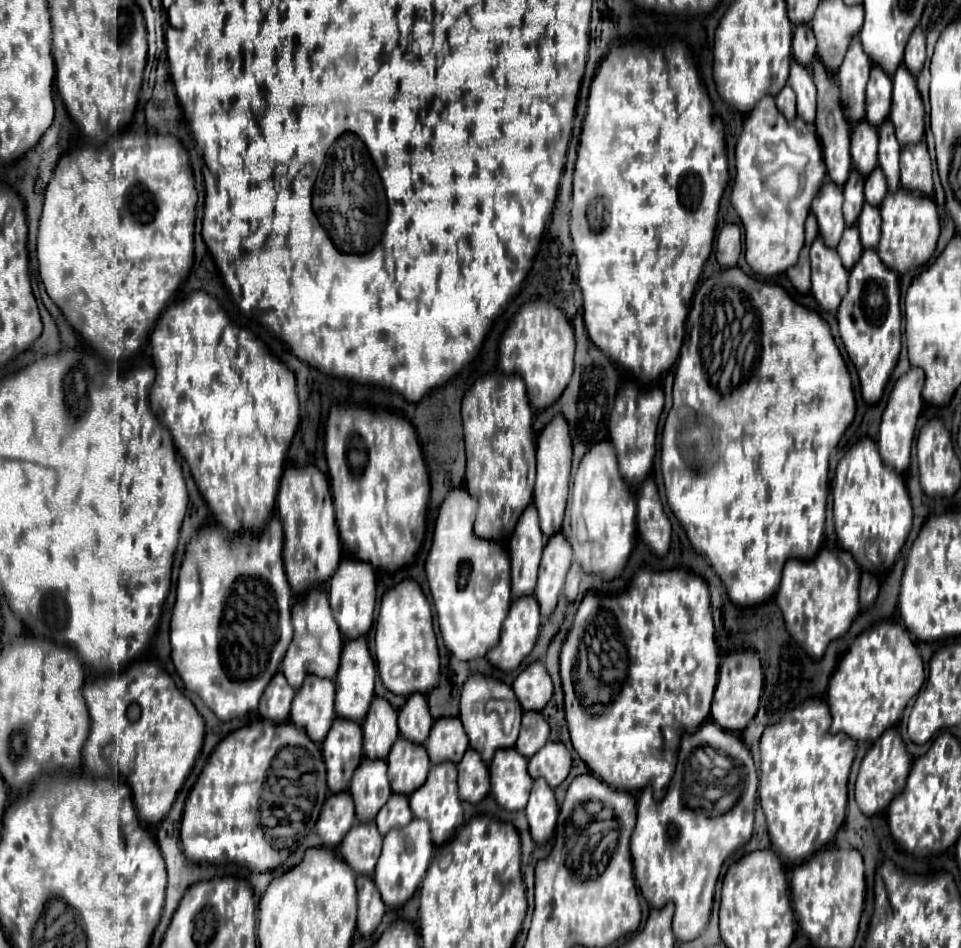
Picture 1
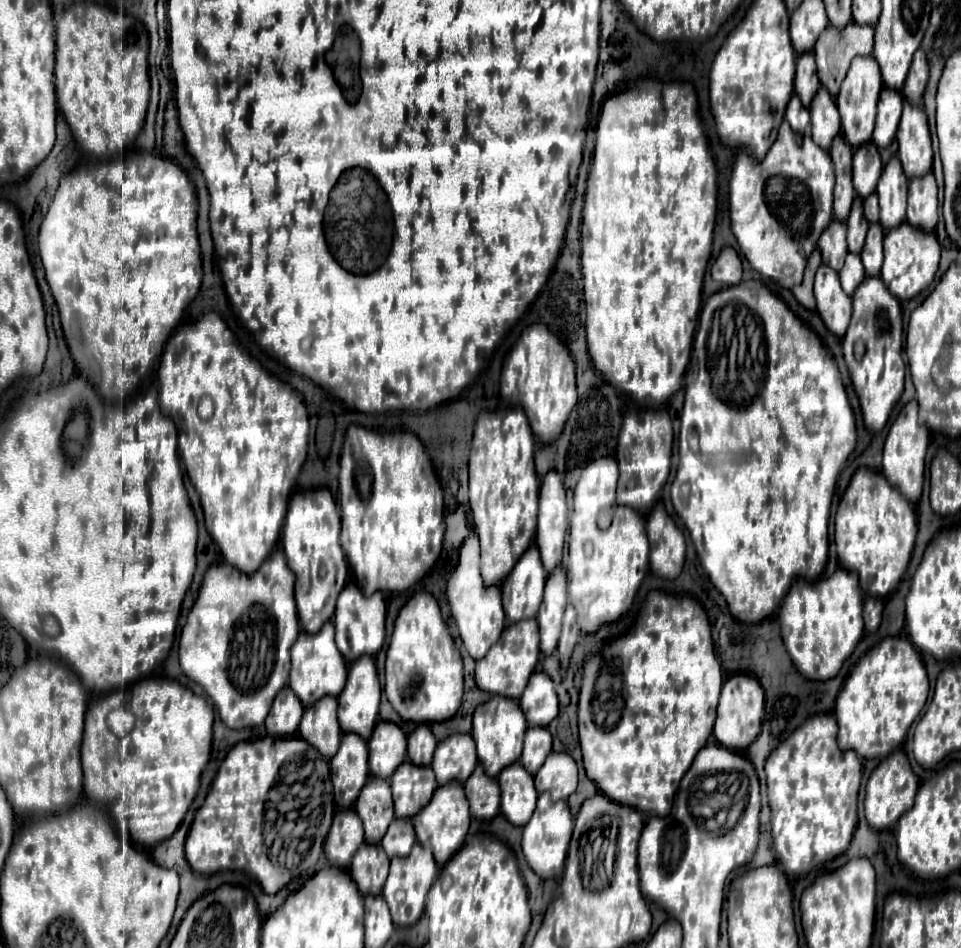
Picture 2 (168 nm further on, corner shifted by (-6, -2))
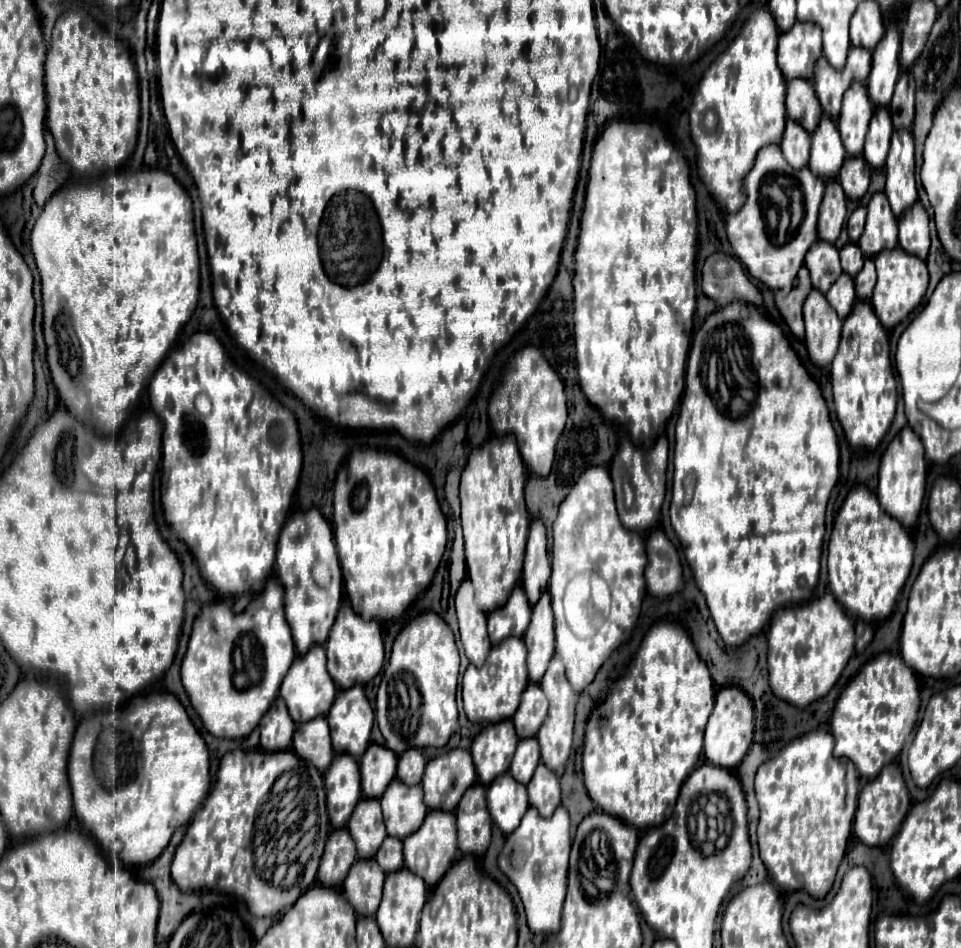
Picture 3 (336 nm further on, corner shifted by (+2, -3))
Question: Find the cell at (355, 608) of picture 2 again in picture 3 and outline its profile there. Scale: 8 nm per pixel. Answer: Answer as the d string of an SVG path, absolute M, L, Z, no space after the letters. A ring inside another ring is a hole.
M344 604L336 616L336 622L332 626L330 638L326 642L326 656L328 656L328 674L332 676L334 684L340 690L348 690L356 684L364 686L368 684L382 668L384 664L384 642L382 642L382 632L380 624L376 620L362 620L350 604Z

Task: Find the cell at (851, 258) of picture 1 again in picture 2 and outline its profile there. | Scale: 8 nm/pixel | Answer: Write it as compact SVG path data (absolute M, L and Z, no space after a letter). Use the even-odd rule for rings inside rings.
M848 253L846 261L844 261L844 267L840 269L840 283L842 283L844 291L848 295L852 295L854 289L862 283L864 277L866 277L866 273L864 273L864 265L862 265L860 255L858 253Z

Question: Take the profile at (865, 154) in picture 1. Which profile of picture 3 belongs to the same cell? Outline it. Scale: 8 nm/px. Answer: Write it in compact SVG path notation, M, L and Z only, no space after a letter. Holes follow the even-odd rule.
M862 156L844 160L838 180L850 200L860 200L866 194L868 184L870 184L870 174L872 174L872 170Z

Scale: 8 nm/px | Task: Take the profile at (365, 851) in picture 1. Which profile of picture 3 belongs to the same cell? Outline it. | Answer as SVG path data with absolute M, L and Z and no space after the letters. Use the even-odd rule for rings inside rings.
M358 860L346 880L344 880L344 896L352 904L358 916L374 916L382 898L384 872L376 864L376 860Z

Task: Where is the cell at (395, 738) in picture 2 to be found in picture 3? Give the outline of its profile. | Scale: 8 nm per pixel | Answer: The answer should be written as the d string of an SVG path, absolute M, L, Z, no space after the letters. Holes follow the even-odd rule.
M370 744L364 756L360 756L362 794L382 798L388 784L396 778L396 754L384 746Z

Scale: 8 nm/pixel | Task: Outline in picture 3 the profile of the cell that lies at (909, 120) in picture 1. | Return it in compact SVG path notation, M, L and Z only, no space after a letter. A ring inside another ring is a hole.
M898 130L892 136L886 160L886 196L896 218L900 218L918 200L914 180L914 140L910 130Z

